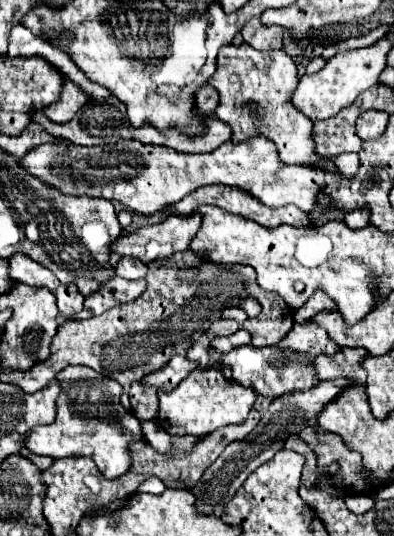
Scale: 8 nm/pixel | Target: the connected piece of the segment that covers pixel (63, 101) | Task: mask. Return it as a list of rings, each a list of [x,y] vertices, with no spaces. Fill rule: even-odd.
[[[63,75],[61,99],[57,103],[51,103],[49,107],[45,107],[43,113],[53,123],[67,123],[87,101],[89,101],[89,95],[77,83],[73,83],[67,75]]]

